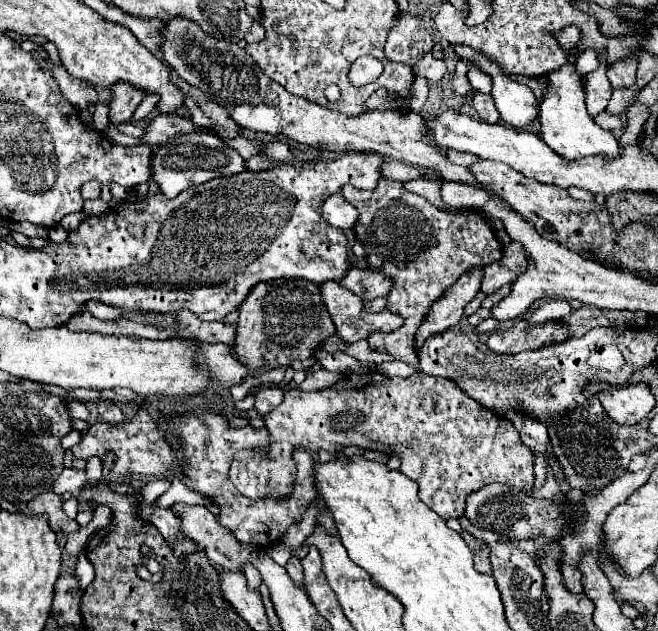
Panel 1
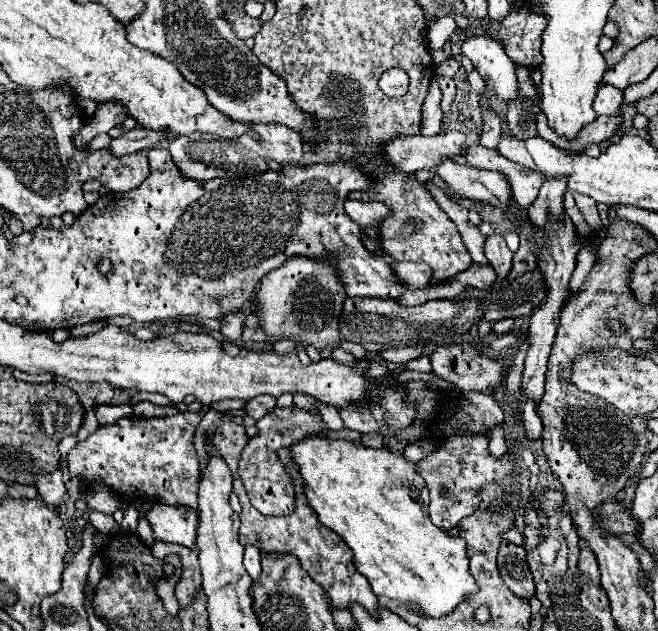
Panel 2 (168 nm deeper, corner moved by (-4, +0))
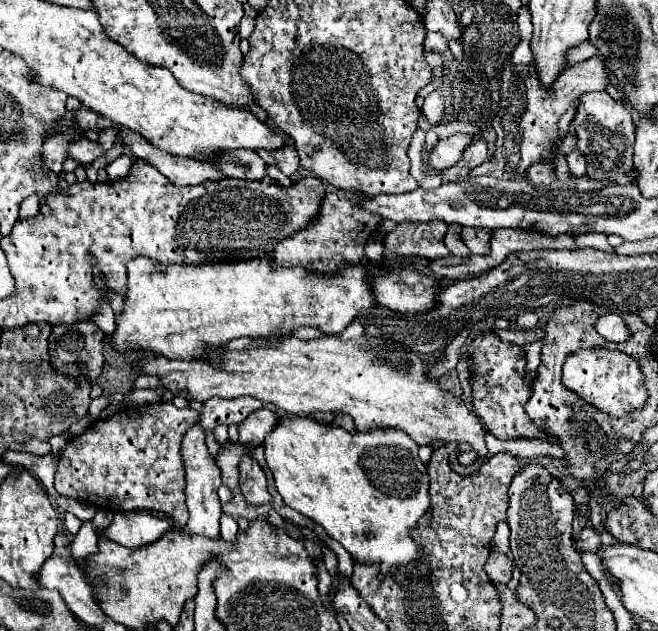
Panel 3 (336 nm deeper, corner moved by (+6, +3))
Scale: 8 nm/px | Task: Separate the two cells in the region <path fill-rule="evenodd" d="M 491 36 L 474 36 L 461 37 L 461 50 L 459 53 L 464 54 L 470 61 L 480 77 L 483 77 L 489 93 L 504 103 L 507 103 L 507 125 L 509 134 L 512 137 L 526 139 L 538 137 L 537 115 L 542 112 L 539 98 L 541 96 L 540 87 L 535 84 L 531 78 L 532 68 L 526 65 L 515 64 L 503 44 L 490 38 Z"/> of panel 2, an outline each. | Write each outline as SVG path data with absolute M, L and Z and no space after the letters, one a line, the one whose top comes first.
M474 36L461 37L461 50L459 53L464 54L470 61L480 77L483 77L489 93L504 103L514 100L514 97L519 96L519 88L517 76L515 75L515 63L509 59L503 44L490 38L491 36Z
M515 64L515 75L519 88L519 96L507 104L507 125L512 137L526 139L538 137L537 115L542 112L539 98L540 87L531 78L532 68Z

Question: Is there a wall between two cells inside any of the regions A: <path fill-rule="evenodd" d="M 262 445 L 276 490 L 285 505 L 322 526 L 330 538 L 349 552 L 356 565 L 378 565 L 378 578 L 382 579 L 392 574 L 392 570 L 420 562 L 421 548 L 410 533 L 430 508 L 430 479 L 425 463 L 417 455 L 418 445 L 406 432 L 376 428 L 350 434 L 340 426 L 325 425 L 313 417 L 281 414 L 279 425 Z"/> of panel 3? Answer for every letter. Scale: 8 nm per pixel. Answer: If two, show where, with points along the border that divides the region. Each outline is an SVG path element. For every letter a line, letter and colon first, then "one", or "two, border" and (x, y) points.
A: one

